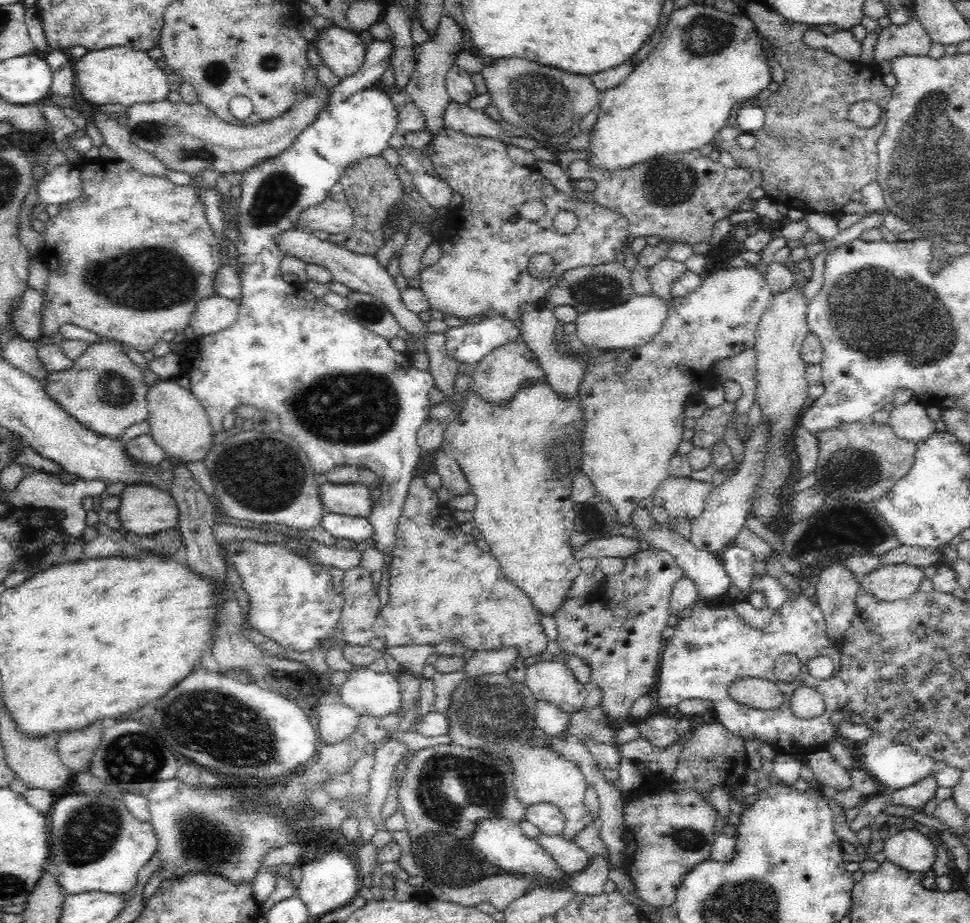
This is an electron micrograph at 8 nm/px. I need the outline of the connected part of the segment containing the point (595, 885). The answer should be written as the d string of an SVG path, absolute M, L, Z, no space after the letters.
M596 855L589 857L588 866L567 878L568 884L576 895L596 895L603 891L608 880L610 864L606 857Z

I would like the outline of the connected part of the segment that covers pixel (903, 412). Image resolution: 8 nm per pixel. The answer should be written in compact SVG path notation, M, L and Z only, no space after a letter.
M915 398L898 405L887 414L888 424L902 439L917 443L925 441L931 434L938 431L934 425L935 422L928 417L925 406Z

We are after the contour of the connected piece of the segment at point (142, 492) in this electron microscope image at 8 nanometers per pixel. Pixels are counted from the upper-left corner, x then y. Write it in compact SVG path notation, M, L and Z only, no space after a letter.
M128 485L121 492L120 507L115 511L124 532L153 535L158 532L176 528L178 508L170 493L150 485Z

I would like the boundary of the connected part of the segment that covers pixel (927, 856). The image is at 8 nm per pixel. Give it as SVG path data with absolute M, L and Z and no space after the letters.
M907 824L894 830L883 849L886 859L914 873L930 871L937 859L937 846L927 834Z

